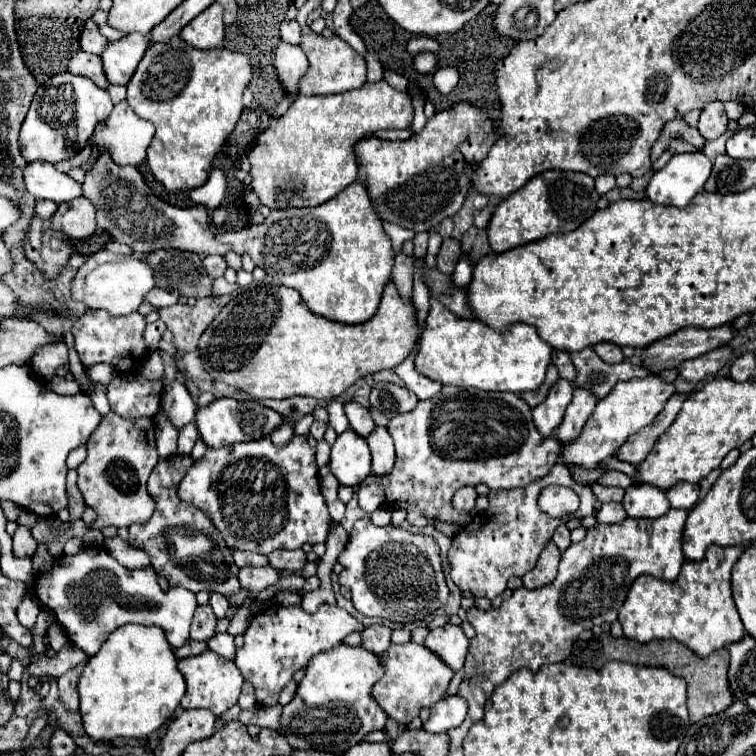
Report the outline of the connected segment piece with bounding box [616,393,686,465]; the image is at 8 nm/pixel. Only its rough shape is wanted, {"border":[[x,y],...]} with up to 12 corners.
{"border":[[684,393],[616,451],[616,459],[640,465],[656,439],[672,425]]}

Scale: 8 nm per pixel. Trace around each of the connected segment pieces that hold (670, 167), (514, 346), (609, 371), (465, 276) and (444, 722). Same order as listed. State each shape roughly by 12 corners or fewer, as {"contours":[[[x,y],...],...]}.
{"contours":[[[678,153],[656,171],[646,197],[686,207],[710,177],[700,153]],[[436,297],[414,367],[442,385],[522,393],[552,347],[496,331]],[[590,347],[568,355],[576,367],[572,385],[596,399],[618,381],[648,375],[626,361],[608,365]],[[468,255],[458,261],[452,281],[466,287],[472,281],[474,267]],[[446,697],[430,707],[422,729],[444,733],[460,727],[468,705]]]}

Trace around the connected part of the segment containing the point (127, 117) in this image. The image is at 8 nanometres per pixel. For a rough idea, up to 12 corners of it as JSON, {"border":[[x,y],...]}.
{"border":[[126,101],[88,143],[116,165],[138,167],[154,125]]}

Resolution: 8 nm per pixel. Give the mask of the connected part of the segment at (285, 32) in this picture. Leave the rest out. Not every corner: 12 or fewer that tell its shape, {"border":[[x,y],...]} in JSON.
{"border":[[284,19],[280,37],[292,45],[300,43],[298,21]]}

